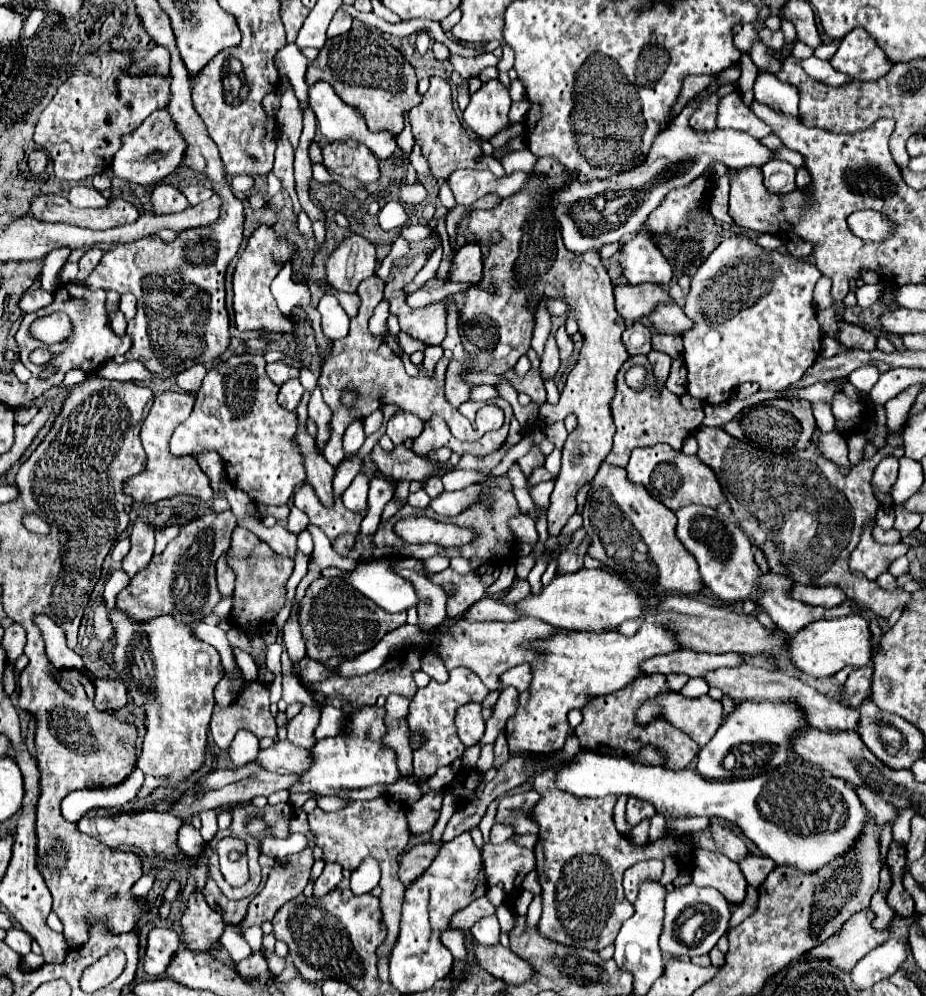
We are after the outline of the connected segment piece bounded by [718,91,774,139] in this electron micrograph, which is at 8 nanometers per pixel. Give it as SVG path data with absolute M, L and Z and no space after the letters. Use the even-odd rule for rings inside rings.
M738 91L726 95L720 99L718 107L718 129L736 129L746 131L754 135L756 139L764 139L774 133L770 125L766 125L762 119L758 119L748 105L742 101L742 95Z

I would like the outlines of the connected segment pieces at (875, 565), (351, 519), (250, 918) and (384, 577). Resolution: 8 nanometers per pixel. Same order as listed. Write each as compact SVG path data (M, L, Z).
M870 527L864 529L862 539L858 547L850 555L850 571L862 573L870 581L874 581L880 573L888 571L888 565L898 559L900 555L906 555L908 545L896 543L896 545L880 545L872 539Z
M304 485L300 487L300 491L296 491L294 495L294 505L298 509L302 509L310 523L318 525L326 535L328 539L332 541L334 537L338 537L340 533L346 533L346 531L352 531L352 533L358 533L358 527L360 527L360 521L364 515L358 515L358 513L352 513L348 511L344 505L342 505L342 499L334 499L334 507L324 507L318 499L316 499L316 493L312 491L312 487Z
M304 849L296 855L288 855L286 859L276 861L264 889L252 899L246 917L238 923L240 933L246 927L270 921L288 899L300 895L308 883L312 865L314 865L312 849Z
M386 559L358 563L346 581L388 613L408 611L420 603L414 585L408 579L392 573L392 565Z

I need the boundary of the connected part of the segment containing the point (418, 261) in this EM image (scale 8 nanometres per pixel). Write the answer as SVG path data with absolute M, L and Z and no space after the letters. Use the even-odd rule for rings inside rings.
M426 255L414 257L408 267L396 271L394 279L386 283L384 297L390 301L390 313L394 313L400 321L400 329L408 335L420 339L424 345L440 345L446 337L446 303L444 299L424 307L424 309L410 309L406 305L406 293L402 287L414 279L414 275L424 267Z

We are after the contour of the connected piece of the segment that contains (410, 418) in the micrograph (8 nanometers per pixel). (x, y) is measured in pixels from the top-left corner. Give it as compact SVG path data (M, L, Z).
M398 411L387 422L386 433L394 445L400 445L406 439L416 437L422 431L422 427L424 427L422 419L418 419L413 413Z

